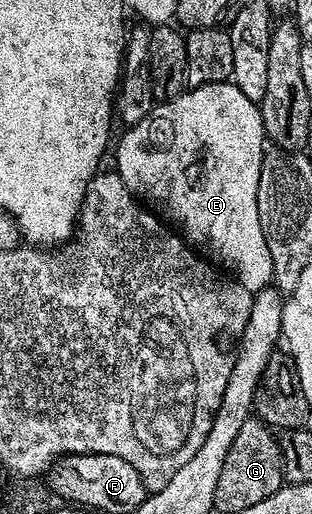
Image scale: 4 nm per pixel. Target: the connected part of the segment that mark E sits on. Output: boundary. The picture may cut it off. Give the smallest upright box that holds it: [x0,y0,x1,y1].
[114,80,275,295]

